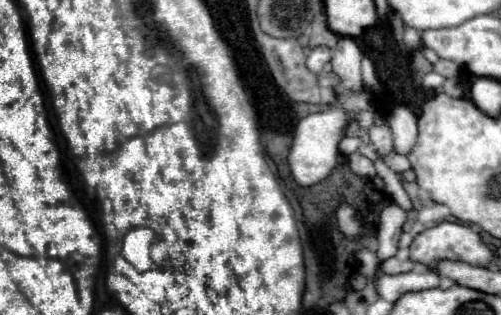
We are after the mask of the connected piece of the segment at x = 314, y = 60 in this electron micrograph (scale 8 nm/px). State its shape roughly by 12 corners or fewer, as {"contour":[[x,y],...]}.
{"contour":[[315,47],[307,57],[307,67],[321,73],[331,61],[329,47]]}

